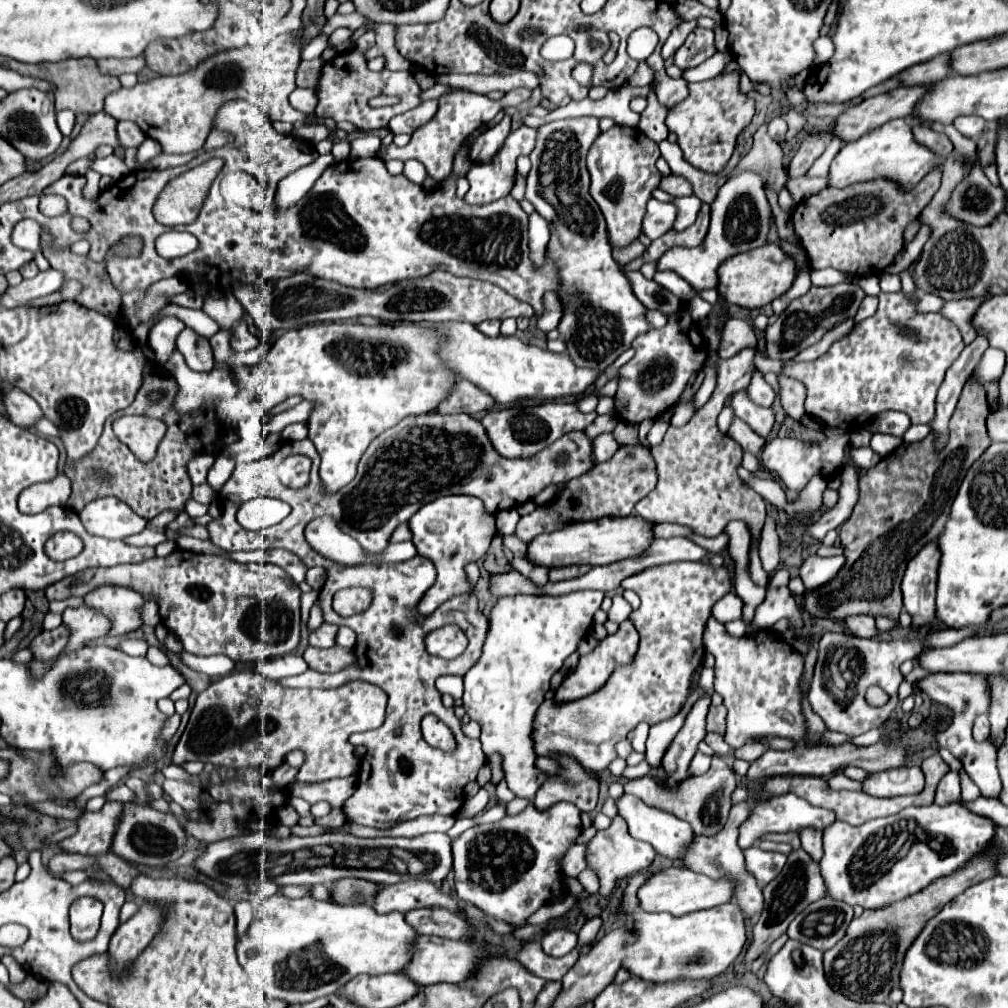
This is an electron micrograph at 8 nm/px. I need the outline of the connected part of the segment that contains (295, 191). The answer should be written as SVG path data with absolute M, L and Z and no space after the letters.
M331 153L321 155L308 166L287 175L283 181L279 181L279 187L275 193L275 207L279 211L291 209L299 199L307 195L307 191L313 187L321 173L334 163L335 159Z

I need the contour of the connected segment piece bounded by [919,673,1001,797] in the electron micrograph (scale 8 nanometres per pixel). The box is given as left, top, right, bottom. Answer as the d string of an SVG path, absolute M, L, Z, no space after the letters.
M931 673L927 679L919 681L919 689L933 701L945 705L951 713L951 727L935 733L939 747L949 749L961 763L973 783L981 789L983 797L997 797L1001 793L1001 779L997 768L997 751L988 742L977 742L972 736L973 721L987 713L991 707L991 687L987 675L981 673Z

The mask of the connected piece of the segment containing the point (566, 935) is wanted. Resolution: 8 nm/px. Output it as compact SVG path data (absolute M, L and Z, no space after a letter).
M549 929L541 937L541 945L547 955L563 957L577 947L577 933L573 933L569 929L553 929L553 931Z

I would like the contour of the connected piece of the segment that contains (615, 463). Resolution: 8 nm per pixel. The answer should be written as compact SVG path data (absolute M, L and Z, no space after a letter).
M643 445L619 447L611 461L597 463L591 471L561 485L561 495L555 495L553 501L537 507L535 513L523 517L517 525L515 535L521 541L531 543L537 535L557 531L575 521L591 521L591 519L599 519L605 515L627 517L631 515L635 503L643 499L649 491L653 491L655 485L657 485L657 463L651 451Z

